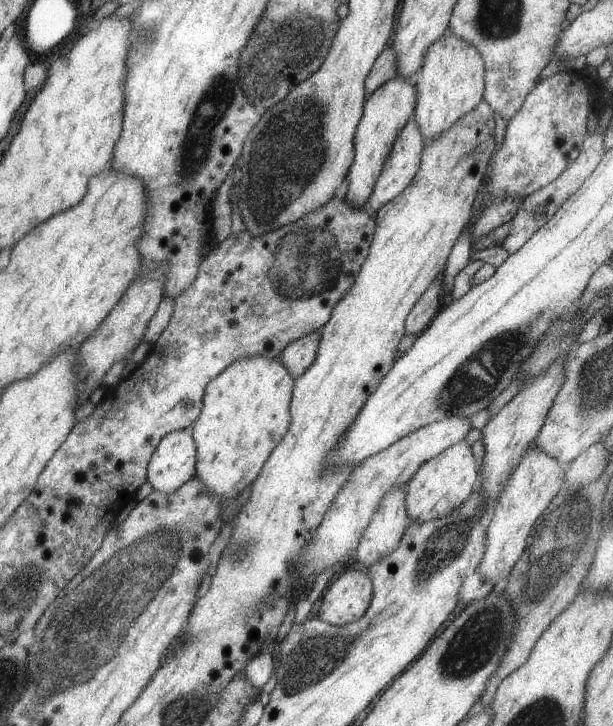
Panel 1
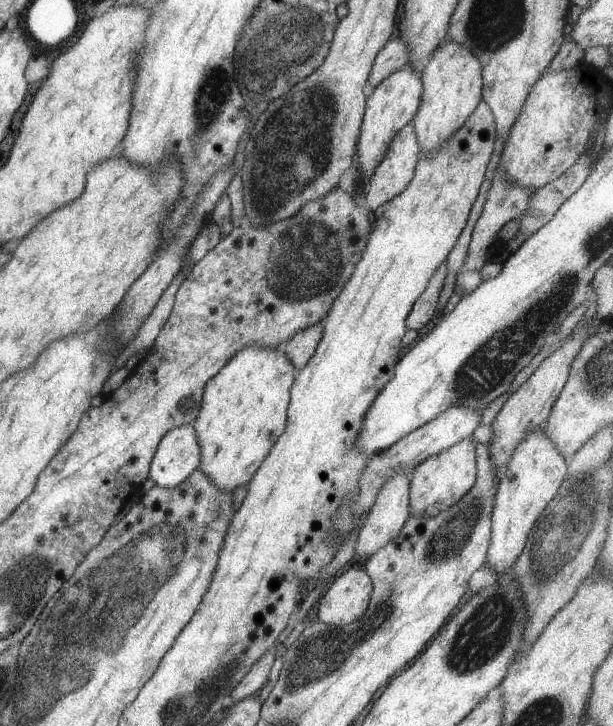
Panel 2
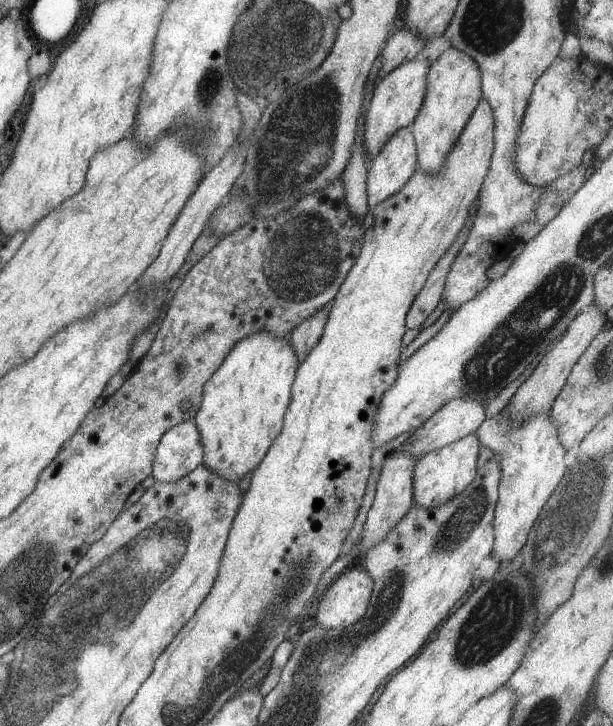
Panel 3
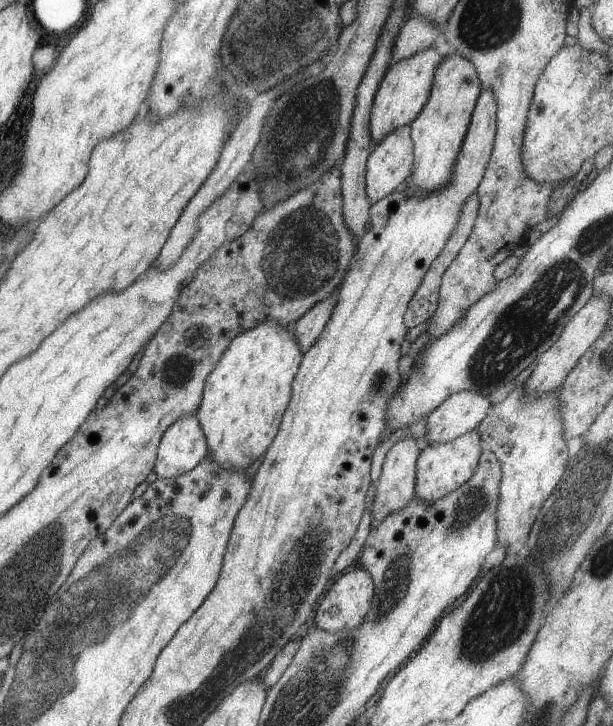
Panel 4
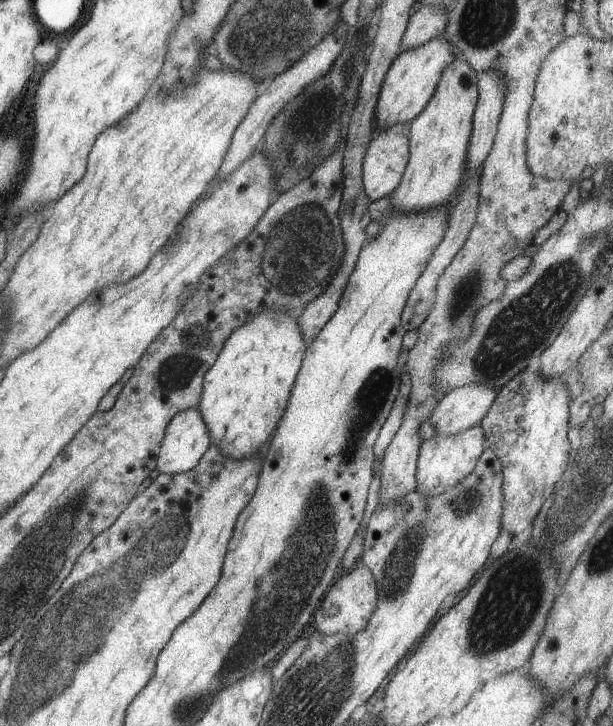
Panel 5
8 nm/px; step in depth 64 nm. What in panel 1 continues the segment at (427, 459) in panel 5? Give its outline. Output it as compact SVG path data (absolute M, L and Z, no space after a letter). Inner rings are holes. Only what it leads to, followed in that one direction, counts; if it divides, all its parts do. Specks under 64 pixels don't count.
M466 441L449 446L422 464L404 488L406 510L411 522L425 523L444 518L466 502L479 488L479 466L471 445Z

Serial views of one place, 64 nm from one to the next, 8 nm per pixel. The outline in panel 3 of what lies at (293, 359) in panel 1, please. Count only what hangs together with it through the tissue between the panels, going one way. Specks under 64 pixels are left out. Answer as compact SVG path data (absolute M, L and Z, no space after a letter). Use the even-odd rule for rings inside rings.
M329 306L320 309L315 315L301 322L288 336L288 342L295 351L299 362L310 354L310 351L316 346L323 333L329 313Z

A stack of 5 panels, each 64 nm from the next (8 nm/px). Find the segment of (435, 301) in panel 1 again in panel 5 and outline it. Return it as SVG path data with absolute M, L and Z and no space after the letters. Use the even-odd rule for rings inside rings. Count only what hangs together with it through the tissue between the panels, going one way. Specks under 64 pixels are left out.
M481 168L471 177L469 183L460 194L454 198L453 208L451 210L451 217L449 220L449 227L447 228L445 237L442 242L434 249L433 255L424 269L424 272L420 275L420 278L416 281L416 284L409 292L407 303L401 314L401 323L405 328L405 331L418 328L428 318L430 311L433 309L437 284L440 275L444 272L444 269L452 262L452 259L460 252L461 246L464 246L466 239L469 237L469 232L472 230L474 223L476 222L478 205L479 205L479 180L481 175Z

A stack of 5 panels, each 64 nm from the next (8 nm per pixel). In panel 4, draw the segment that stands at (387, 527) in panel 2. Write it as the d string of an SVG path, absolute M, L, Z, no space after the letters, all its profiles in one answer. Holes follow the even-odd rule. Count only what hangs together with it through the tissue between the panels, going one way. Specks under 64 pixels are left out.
M406 438L394 444L387 452L371 507L371 530L389 514L400 512L415 497L416 469L420 451L421 445L418 441Z

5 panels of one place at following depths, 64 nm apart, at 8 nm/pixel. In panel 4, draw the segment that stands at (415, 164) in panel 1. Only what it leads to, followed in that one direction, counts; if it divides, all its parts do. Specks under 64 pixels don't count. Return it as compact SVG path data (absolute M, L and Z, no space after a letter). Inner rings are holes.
M410 125L401 126L385 136L379 143L372 145L372 152L367 158L365 174L365 191L368 200L374 204L384 196L392 194L396 189L406 184L411 175L414 155Z

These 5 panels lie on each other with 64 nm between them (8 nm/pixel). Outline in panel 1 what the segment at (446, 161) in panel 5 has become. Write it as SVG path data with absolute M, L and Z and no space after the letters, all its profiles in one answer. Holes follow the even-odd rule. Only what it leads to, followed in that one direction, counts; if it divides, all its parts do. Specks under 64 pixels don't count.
M448 32L426 49L420 70L409 78L409 82L416 87L417 92L413 118L420 127L425 142L428 142L449 129L461 116L474 110L478 103L484 99L485 60L480 51L474 45L471 45L471 42L457 37L452 32Z

